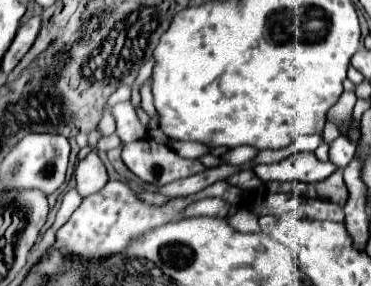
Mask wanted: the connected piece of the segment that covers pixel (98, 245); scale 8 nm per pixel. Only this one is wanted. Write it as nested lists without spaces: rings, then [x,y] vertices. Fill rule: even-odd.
[[[108,181],[98,193],[92,193],[92,195],[84,197],[82,205],[58,229],[56,249],[60,249],[62,253],[68,253],[68,255],[78,255],[82,259],[92,259],[92,257],[100,259],[100,257],[108,257],[108,255],[114,255],[114,253],[122,253],[130,239],[134,239],[136,235],[140,235],[144,231],[150,231],[158,225],[164,225],[168,221],[178,219],[178,215],[184,211],[186,205],[190,205],[192,201],[204,199],[204,197],[224,197],[230,205],[236,205],[242,199],[242,191],[234,185],[230,185],[228,181],[218,181],[218,183],[206,187],[204,191],[196,193],[192,197],[174,199],[164,207],[150,207],[150,205],[138,201],[134,191],[126,183]]]

